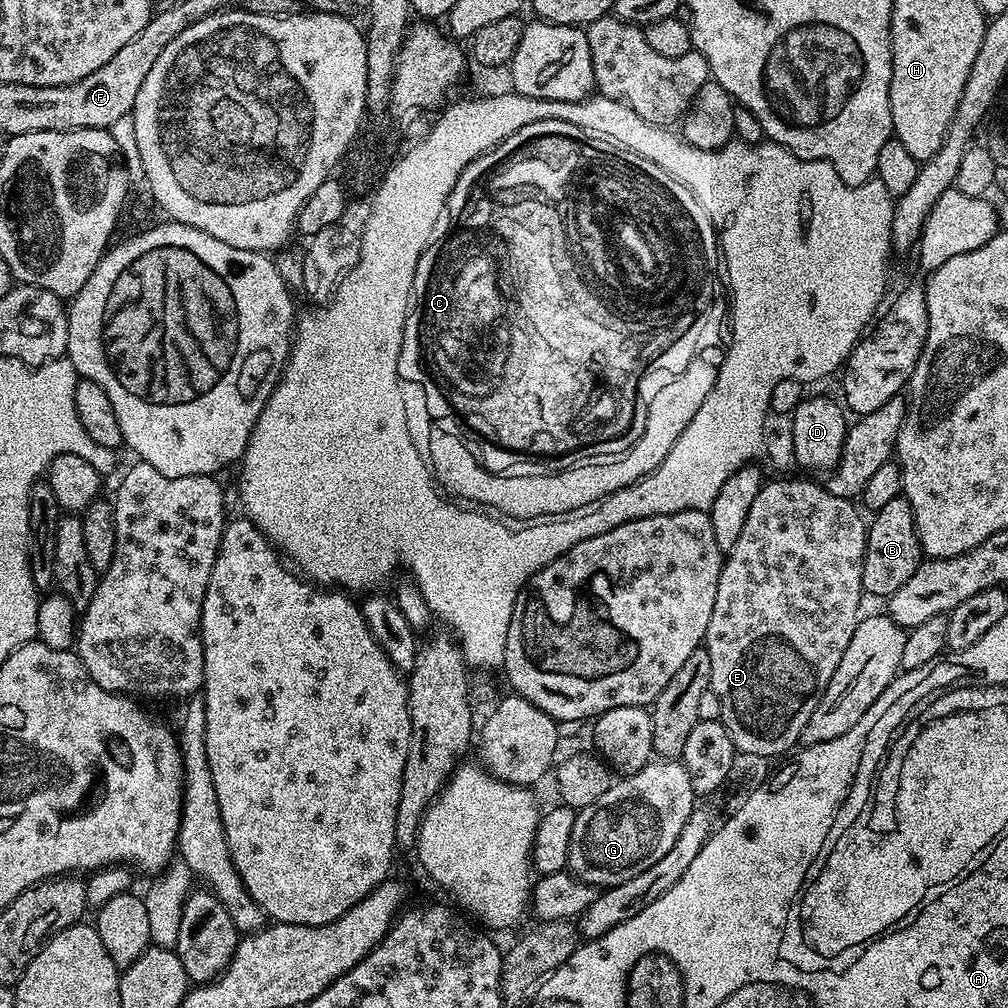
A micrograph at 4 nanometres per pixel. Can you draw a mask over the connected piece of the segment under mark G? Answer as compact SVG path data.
M672 758L653 759L634 775L617 779L612 787L606 790L606 794L598 798L598 802L590 802L590 806L577 811L574 830L568 843L567 871L577 880L584 880L600 890L630 882L630 878L650 870L650 866L654 866L658 858L666 858L666 854L670 854L674 842L678 842L682 834L682 826L686 826L690 818L693 807L694 793L683 763Z

